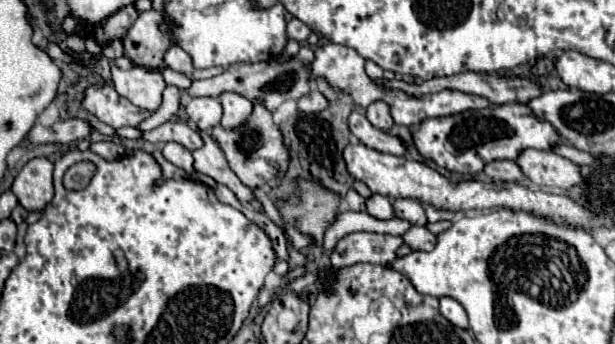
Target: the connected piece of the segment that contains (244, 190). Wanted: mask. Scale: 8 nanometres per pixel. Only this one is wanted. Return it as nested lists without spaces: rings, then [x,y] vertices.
[[[198,131],[198,133],[200,133],[200,137],[204,137],[204,145],[192,153],[194,155],[194,169],[198,173],[210,175],[218,183],[232,189],[236,193],[236,197],[240,199],[240,203],[248,203],[250,199],[254,199],[252,189],[242,185],[242,181],[236,177],[236,173],[232,173],[226,157],[224,157],[220,145],[216,145],[214,137],[206,131]]]

